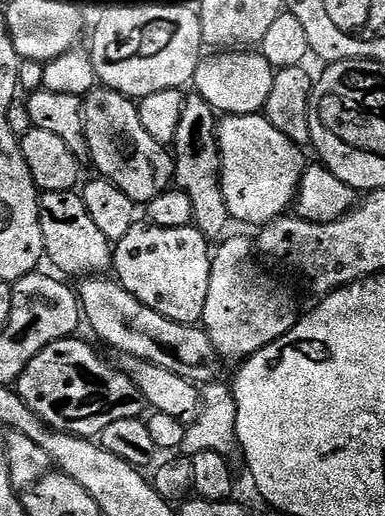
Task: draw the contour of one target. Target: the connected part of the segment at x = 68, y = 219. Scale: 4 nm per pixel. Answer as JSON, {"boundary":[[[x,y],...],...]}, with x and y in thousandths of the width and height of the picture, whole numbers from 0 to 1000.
{"boundary":[[[192,368],[117,372],[99,386],[104,450],[114,457],[117,498],[164,533],[265,535],[291,516],[291,471],[239,434],[239,419],[218,403],[210,374]]]}

